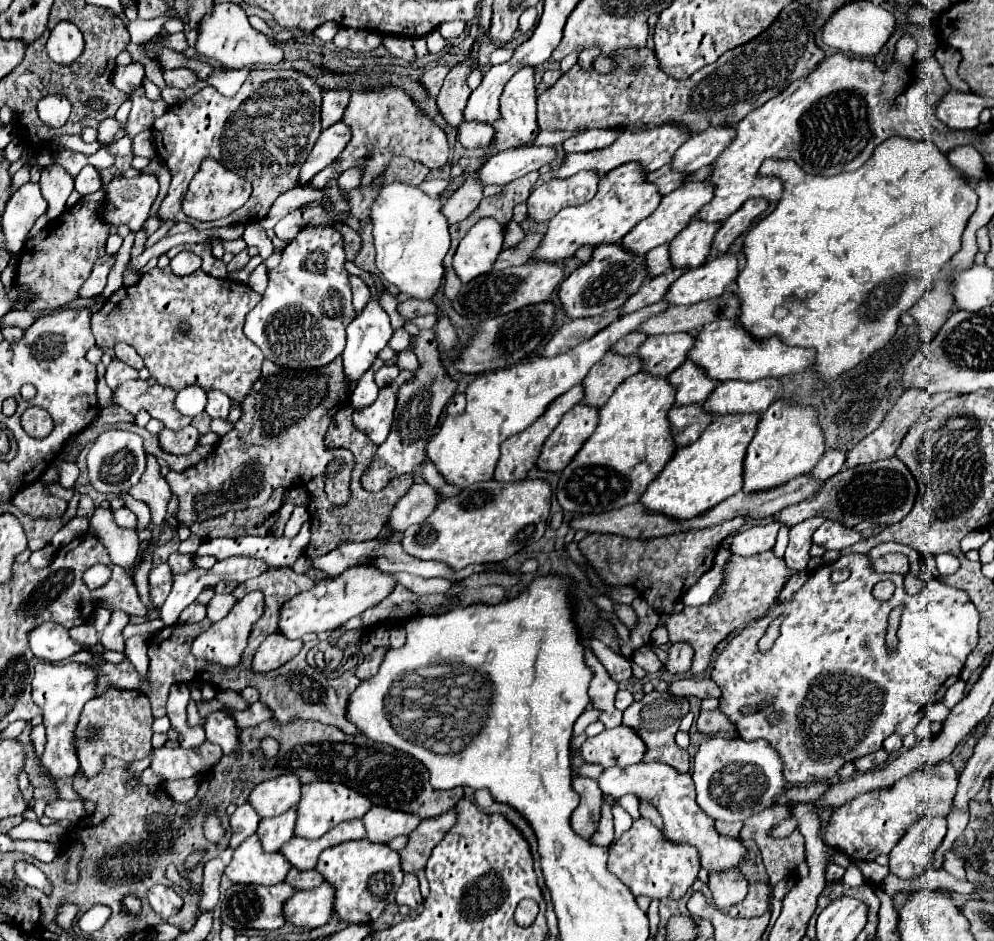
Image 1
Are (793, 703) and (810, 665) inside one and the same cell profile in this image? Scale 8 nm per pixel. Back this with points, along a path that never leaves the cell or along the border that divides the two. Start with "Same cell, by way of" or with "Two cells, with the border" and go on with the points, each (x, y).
Same cell, by way of (800, 685)

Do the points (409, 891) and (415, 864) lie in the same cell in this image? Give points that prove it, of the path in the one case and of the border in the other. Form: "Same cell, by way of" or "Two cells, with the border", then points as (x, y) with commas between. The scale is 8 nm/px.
Two cells, with the border (405, 872), (410, 872), (411, 874), (416, 874), (418, 876), (421, 894), (424, 898)

